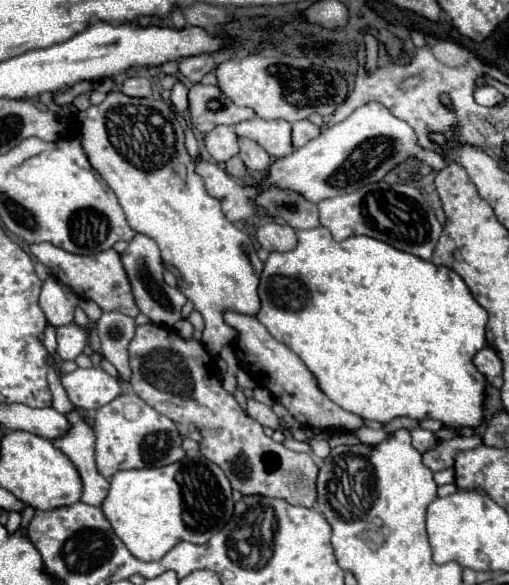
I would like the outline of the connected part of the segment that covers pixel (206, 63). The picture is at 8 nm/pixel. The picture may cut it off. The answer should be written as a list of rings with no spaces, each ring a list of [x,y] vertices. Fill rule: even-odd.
[[[195,55],[195,57],[185,57],[179,61],[179,73],[189,83],[199,83],[201,77],[213,69],[215,69],[213,55]]]

